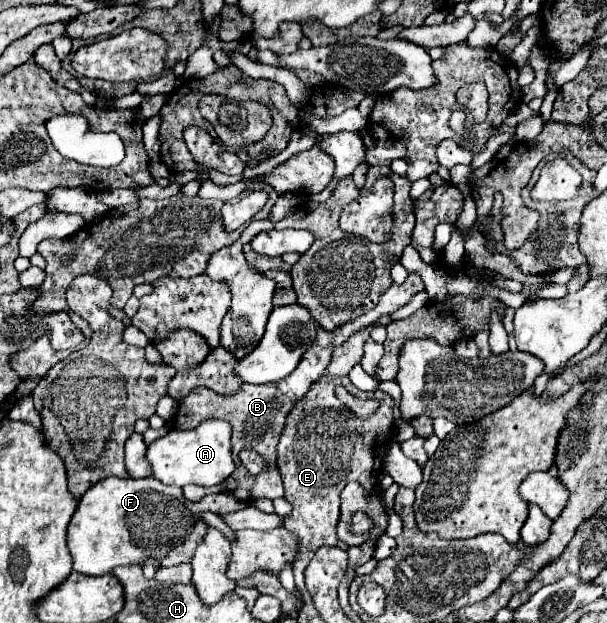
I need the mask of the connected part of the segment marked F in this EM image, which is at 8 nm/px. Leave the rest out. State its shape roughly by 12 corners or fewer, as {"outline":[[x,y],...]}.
{"outline":[[153,477],[103,479],[69,523],[73,569],[163,559],[197,515]]}

